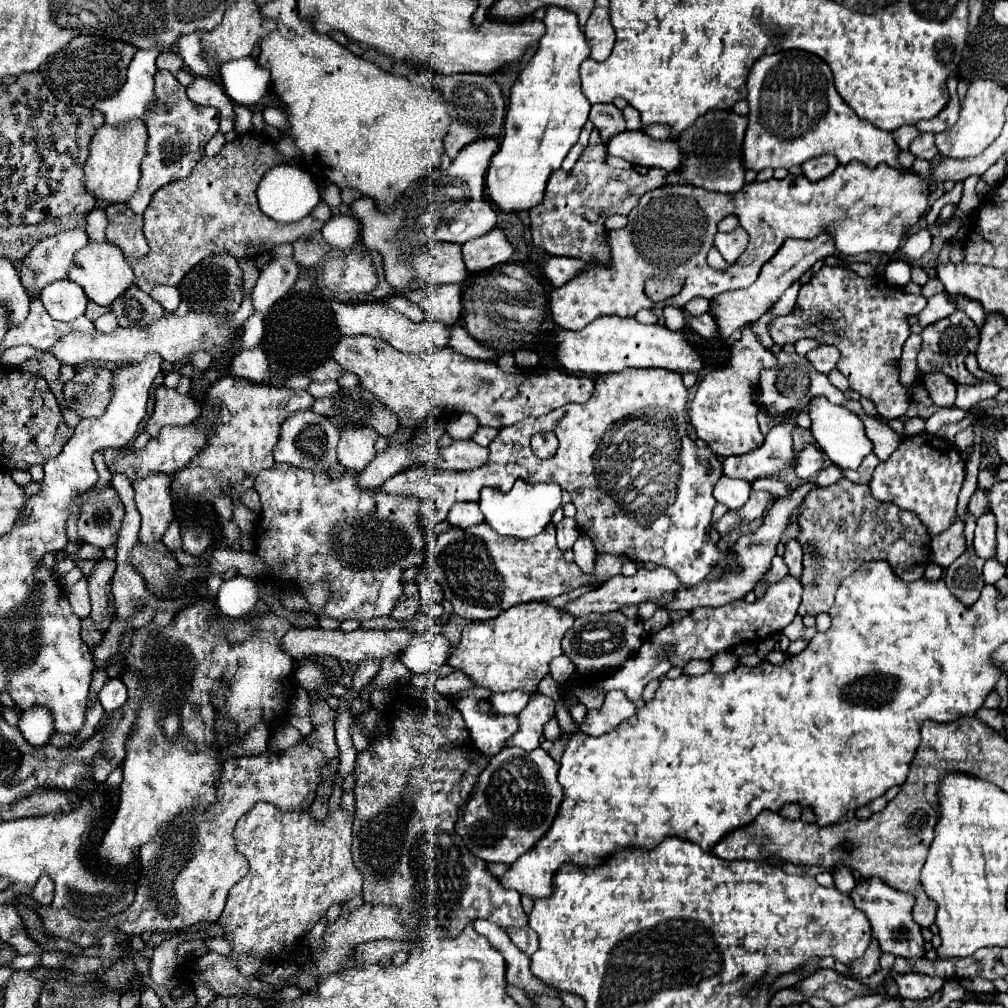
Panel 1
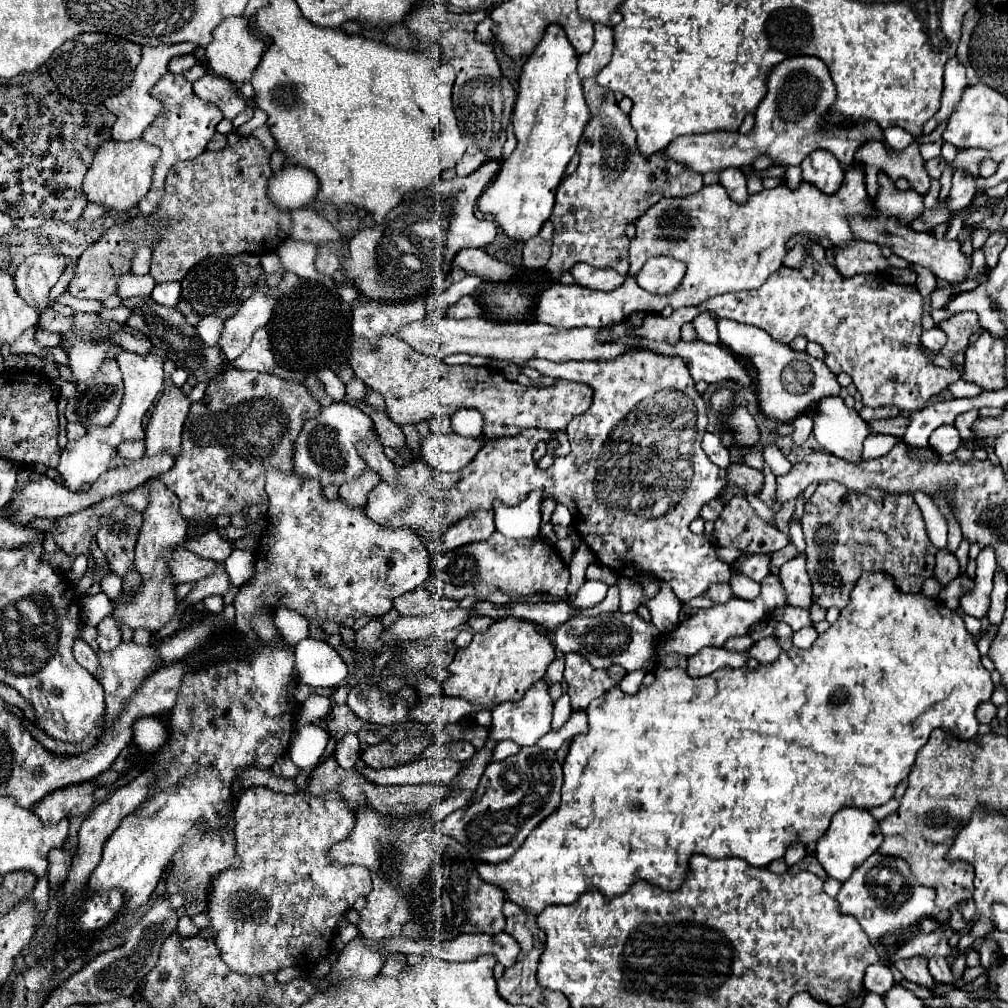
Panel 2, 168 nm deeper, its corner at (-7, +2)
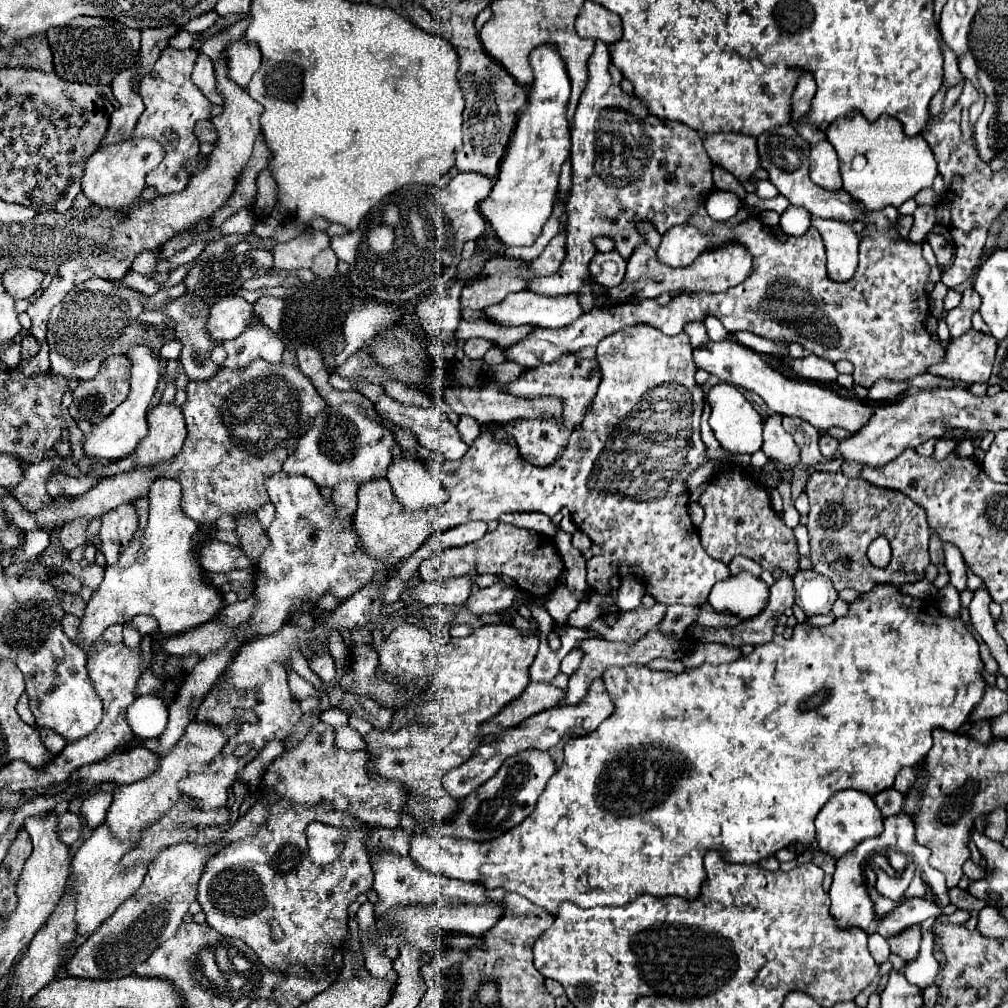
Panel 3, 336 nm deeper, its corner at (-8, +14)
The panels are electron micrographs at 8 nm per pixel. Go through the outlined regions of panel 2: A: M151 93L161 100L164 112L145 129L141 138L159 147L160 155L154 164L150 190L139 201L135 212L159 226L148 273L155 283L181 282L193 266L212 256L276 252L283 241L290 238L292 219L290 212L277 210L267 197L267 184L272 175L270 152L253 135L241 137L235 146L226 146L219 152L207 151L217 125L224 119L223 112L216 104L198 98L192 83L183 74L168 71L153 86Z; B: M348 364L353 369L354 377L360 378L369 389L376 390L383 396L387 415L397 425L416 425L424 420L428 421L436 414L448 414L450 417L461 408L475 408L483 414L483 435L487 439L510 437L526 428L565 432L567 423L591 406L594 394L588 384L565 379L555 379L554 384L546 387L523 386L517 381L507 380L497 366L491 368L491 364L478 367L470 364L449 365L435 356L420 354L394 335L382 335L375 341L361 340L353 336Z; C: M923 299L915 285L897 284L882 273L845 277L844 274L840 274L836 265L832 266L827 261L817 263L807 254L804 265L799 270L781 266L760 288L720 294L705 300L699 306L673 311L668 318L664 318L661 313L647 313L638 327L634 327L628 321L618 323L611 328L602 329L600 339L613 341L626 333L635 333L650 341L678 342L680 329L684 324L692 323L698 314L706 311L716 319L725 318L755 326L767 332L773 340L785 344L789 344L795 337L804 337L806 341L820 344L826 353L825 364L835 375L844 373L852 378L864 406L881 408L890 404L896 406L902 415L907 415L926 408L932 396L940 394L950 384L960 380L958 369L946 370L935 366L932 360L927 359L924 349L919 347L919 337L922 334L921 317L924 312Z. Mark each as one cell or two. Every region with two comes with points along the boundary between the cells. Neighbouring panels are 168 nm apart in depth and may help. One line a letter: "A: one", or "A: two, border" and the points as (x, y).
A: two, border (206, 151), (192, 159), (177, 161), (168, 170), (162, 195), (148, 217)
B: one
C: one

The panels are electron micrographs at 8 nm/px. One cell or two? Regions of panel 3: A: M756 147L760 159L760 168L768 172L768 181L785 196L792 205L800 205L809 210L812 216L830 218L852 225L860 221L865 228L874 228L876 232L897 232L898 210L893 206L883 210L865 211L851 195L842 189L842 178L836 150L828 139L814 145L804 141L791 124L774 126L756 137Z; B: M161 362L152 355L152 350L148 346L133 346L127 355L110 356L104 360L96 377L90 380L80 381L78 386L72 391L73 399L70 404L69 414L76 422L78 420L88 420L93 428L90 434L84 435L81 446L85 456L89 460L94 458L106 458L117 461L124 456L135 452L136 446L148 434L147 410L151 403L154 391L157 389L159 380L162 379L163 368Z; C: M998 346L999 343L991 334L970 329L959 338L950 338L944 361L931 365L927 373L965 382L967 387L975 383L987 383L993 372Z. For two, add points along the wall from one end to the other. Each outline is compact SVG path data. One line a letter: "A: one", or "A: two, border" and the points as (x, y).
A: two, border (811, 145), (809, 152), (809, 178), (824, 189), (841, 189)
B: two, border (127, 355), (126, 357), (130, 362), (128, 393), (106, 417), (93, 425)
C: one

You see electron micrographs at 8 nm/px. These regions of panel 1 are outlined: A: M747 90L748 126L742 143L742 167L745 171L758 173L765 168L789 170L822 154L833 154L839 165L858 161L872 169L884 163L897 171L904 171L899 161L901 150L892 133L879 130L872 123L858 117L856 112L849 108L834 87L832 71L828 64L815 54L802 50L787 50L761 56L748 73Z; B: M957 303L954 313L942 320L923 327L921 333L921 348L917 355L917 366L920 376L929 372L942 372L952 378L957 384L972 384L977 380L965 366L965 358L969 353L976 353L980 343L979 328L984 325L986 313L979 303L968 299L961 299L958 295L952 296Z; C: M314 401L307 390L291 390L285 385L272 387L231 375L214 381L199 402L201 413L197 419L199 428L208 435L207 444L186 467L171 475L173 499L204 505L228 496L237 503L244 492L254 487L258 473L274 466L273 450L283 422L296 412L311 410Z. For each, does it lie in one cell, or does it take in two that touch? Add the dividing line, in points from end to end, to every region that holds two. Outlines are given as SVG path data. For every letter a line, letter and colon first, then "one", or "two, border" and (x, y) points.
A: one
B: two, border (957, 309), (961, 309), (978, 328)
C: one

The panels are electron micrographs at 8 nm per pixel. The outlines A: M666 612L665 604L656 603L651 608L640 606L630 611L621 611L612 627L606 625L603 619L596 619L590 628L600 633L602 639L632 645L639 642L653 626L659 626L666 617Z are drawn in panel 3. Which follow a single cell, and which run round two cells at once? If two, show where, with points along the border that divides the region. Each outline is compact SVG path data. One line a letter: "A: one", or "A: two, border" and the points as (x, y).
A: one

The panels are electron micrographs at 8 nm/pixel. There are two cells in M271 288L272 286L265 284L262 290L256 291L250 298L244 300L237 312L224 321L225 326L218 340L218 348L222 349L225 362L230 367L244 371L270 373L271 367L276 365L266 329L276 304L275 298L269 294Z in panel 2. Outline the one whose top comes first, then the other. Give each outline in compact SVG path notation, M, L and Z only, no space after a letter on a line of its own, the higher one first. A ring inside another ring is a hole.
M265 284L262 290L244 300L237 312L224 321L218 348L222 349L227 364L243 354L251 343L253 334L269 322L276 304L275 298L269 294L271 288Z
M266 327L259 328L243 354L228 365L238 370L270 373L276 362Z

